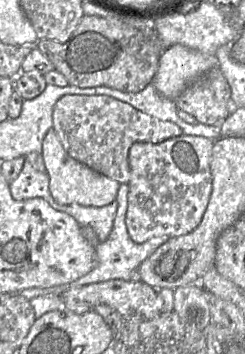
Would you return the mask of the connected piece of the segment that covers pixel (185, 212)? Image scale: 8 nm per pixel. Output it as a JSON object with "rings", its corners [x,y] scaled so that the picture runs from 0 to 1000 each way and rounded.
{"rings":[[[735,381],[653,404],[555,401],[522,435],[531,508],[514,644],[551,686],[624,669],[722,669],[788,653],[820,627],[865,540],[857,455],[878,395],[816,384]]]}

